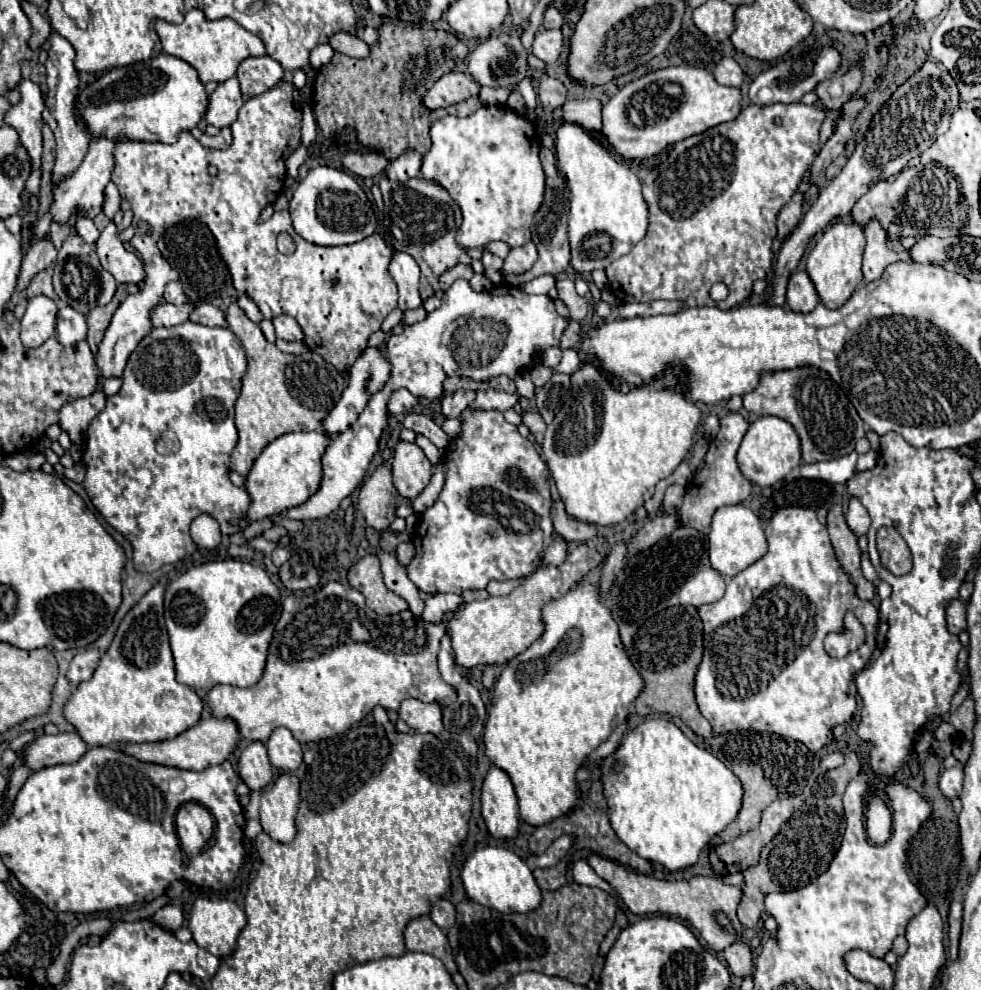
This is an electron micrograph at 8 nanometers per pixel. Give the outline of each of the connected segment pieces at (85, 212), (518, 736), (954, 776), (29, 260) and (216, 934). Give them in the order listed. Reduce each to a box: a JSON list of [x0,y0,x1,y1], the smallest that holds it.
[[50,138,116,222],[484,584,644,826],[940,766,964,798],[16,234,58,292],[188,898,244,958]]

